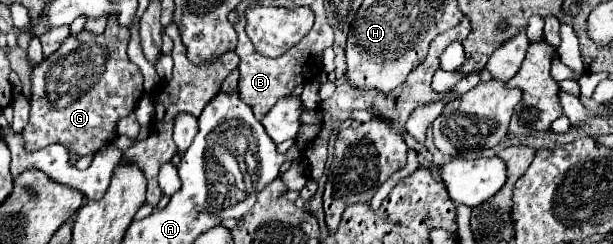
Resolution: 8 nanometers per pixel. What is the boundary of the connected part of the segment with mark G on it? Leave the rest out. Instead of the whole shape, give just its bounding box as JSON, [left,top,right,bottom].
[22,23,144,165]

